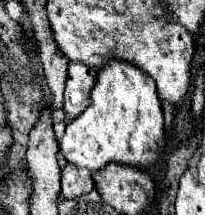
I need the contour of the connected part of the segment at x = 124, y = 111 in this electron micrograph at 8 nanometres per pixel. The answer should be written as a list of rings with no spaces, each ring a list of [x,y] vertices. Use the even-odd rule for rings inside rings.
[[[110,59],[98,69],[96,83],[90,91],[90,105],[80,117],[66,125],[64,137],[58,141],[58,153],[66,163],[76,163],[76,167],[88,167],[92,171],[116,161],[132,167],[150,167],[158,155],[158,141],[164,137],[164,117],[160,107],[160,97],[156,93],[156,83],[150,75],[140,71],[134,63],[122,59]]]

